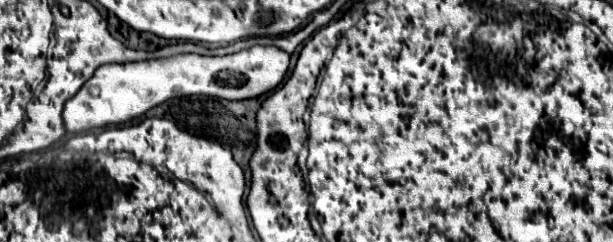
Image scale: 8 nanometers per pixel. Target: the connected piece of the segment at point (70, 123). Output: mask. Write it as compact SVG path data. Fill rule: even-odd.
M252 46L228 56L176 54L128 64L104 64L94 76L64 104L64 124L70 134L90 128L120 126L144 116L150 108L178 96L212 96L226 100L256 98L276 88L286 70L290 56L276 46Z

